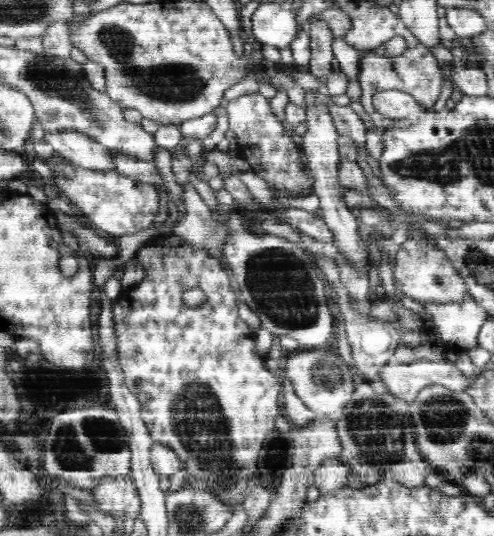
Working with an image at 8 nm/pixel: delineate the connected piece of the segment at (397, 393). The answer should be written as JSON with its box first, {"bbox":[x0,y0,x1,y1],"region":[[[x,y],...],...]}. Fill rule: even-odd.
{"bbox":[379,360,470,403],"region":[[[415,360],[411,363],[389,365],[387,362],[379,369],[379,381],[394,397],[413,403],[423,387],[431,384],[444,385],[452,391],[464,392],[470,384],[465,376],[449,360]]]}

